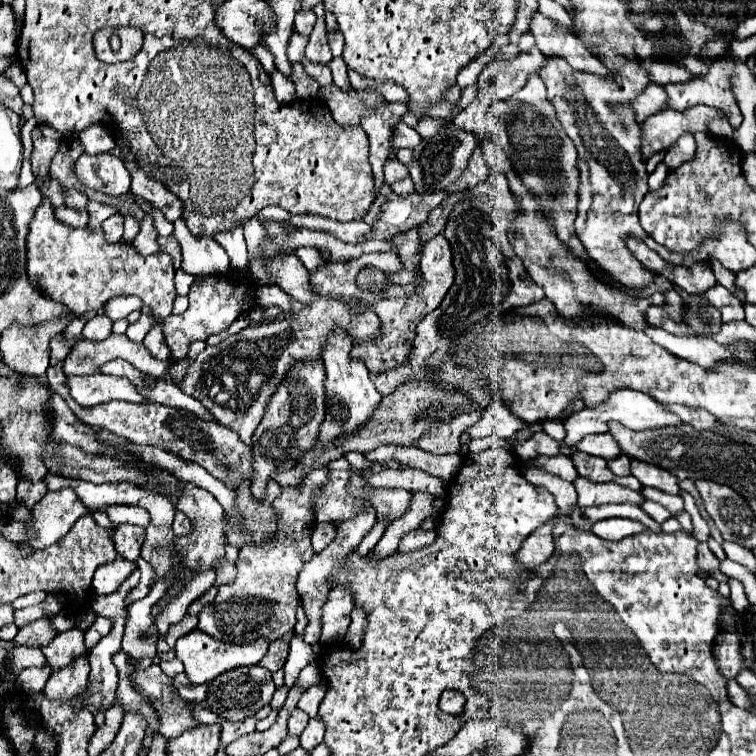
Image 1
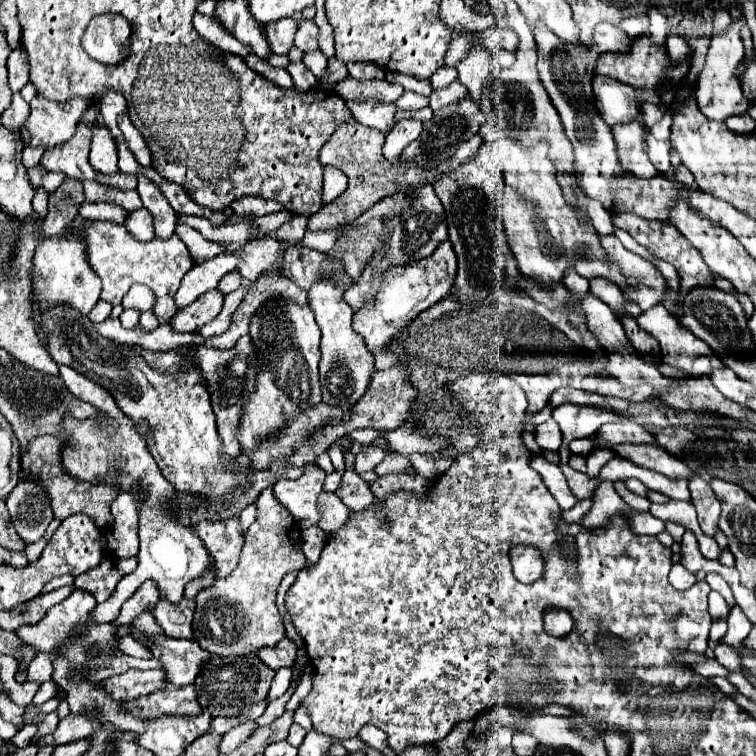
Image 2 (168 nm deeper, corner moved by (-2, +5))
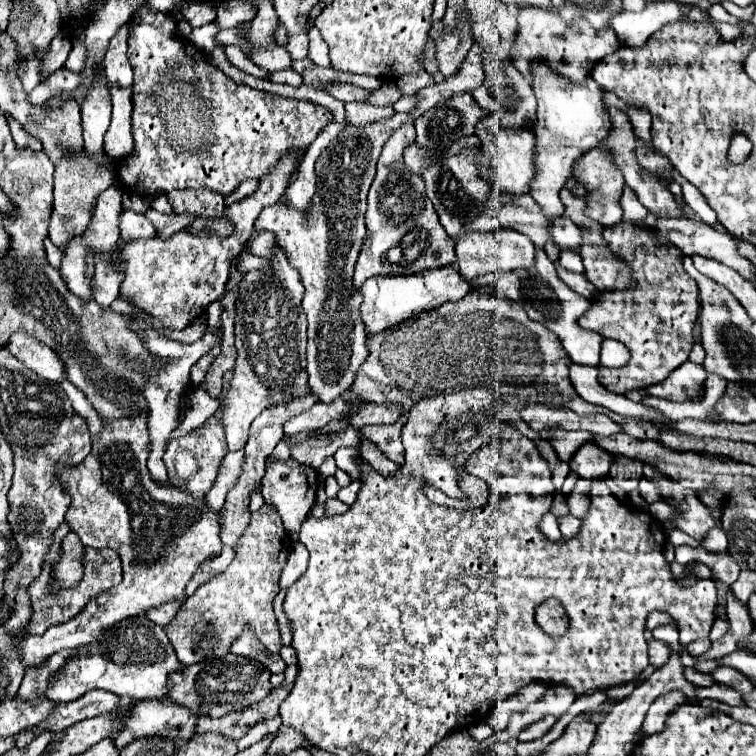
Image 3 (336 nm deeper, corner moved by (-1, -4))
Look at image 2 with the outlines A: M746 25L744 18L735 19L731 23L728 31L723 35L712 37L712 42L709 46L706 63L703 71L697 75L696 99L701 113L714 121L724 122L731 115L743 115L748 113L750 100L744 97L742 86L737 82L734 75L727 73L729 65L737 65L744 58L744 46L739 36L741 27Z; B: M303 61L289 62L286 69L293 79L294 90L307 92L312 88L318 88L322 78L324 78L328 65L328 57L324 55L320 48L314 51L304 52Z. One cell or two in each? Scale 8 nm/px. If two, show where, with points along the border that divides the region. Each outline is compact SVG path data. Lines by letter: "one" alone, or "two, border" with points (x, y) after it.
A: one
B: two, border (301, 62), (317, 77), (319, 82)

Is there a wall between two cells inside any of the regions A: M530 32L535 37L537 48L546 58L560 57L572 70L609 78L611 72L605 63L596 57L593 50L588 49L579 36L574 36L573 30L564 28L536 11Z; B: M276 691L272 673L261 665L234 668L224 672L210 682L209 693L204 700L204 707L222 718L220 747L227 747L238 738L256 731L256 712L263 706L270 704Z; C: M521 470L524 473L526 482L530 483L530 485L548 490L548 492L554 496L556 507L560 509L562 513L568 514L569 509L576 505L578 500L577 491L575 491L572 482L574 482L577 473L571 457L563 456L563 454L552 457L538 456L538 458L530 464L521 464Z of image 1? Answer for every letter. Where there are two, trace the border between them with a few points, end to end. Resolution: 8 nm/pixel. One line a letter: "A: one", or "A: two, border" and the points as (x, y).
A: one
B: two, border (253, 717), (247, 716), (241, 720), (222, 719)
C: two, border (522, 470), (531, 465), (571, 482)

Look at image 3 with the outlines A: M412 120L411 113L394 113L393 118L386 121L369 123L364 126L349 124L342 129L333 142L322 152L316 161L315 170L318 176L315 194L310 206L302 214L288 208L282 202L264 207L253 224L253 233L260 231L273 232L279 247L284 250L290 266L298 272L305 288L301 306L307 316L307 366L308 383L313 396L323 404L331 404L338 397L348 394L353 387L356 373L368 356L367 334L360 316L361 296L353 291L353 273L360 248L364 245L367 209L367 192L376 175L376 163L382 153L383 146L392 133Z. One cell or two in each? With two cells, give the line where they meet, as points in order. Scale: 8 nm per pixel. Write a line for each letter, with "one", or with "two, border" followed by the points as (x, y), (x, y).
A: one

